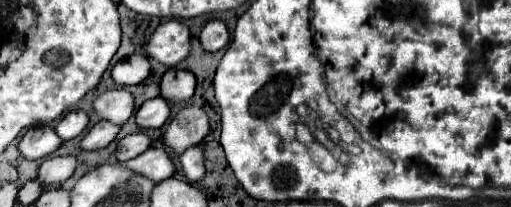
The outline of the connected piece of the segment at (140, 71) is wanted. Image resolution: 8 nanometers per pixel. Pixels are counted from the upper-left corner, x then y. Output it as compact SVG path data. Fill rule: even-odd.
M130 54L122 60L116 62L116 66L112 68L112 78L116 84L122 86L132 86L132 84L140 84L142 80L148 78L150 74L150 58L144 54Z

